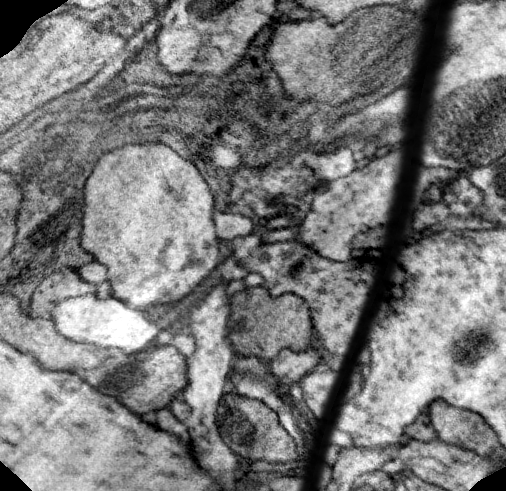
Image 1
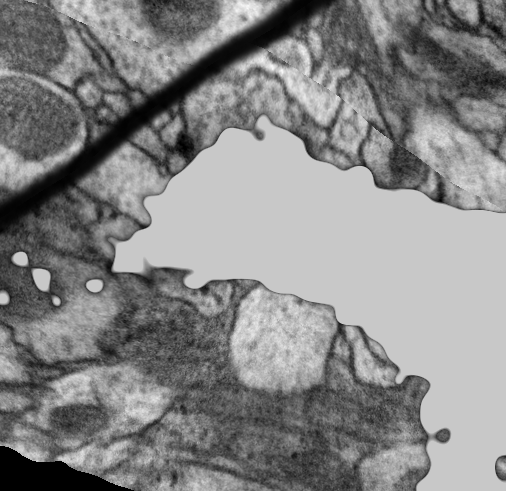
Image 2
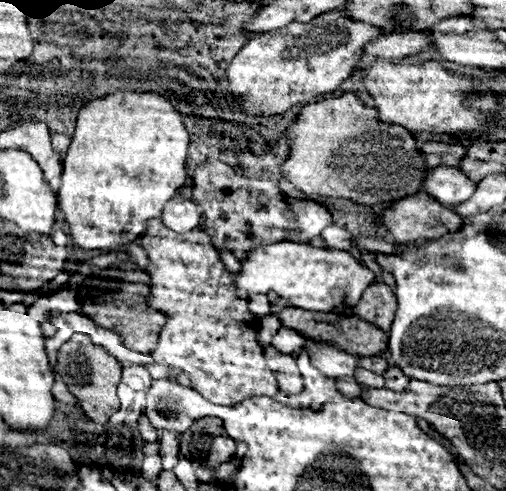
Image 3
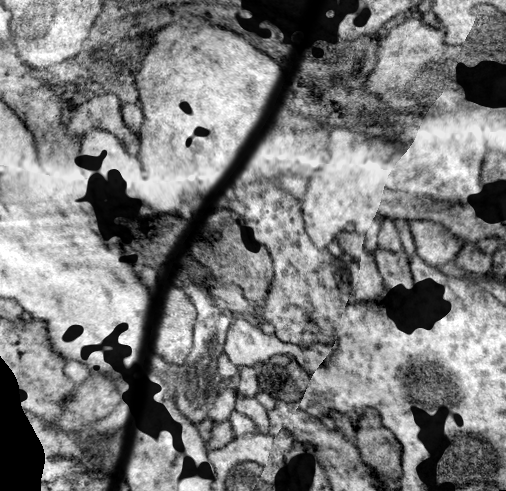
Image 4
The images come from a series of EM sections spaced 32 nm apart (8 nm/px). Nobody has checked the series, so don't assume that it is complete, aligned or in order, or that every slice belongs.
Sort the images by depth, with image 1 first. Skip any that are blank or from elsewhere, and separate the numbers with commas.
1, 4, 2, 3

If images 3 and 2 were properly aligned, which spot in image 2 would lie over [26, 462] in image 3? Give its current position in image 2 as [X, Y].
[442, 70]

